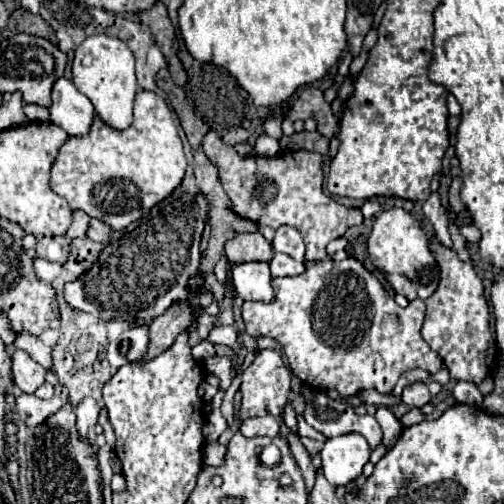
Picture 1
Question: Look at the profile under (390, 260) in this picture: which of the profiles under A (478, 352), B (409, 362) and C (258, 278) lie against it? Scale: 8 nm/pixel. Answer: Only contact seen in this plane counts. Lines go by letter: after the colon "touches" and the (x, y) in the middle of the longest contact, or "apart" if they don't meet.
A: touches (439, 268)
B: touches (418, 298)
C: apart

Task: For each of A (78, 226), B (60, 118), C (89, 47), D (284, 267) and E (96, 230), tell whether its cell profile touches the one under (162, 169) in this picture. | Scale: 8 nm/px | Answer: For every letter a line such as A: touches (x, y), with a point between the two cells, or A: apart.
A: touches (82, 211)
B: touches (88, 128)
C: touches (130, 122)
D: apart
E: touches (103, 221)

